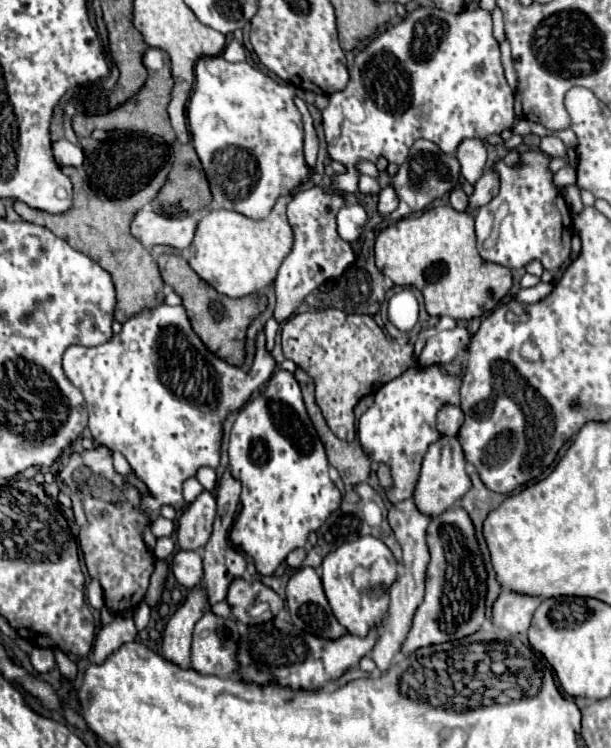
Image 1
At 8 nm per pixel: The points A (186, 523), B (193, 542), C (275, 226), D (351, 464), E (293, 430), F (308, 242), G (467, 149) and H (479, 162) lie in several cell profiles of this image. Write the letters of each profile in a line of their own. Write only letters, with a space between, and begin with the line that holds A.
A B
C
D
E
F
G H

